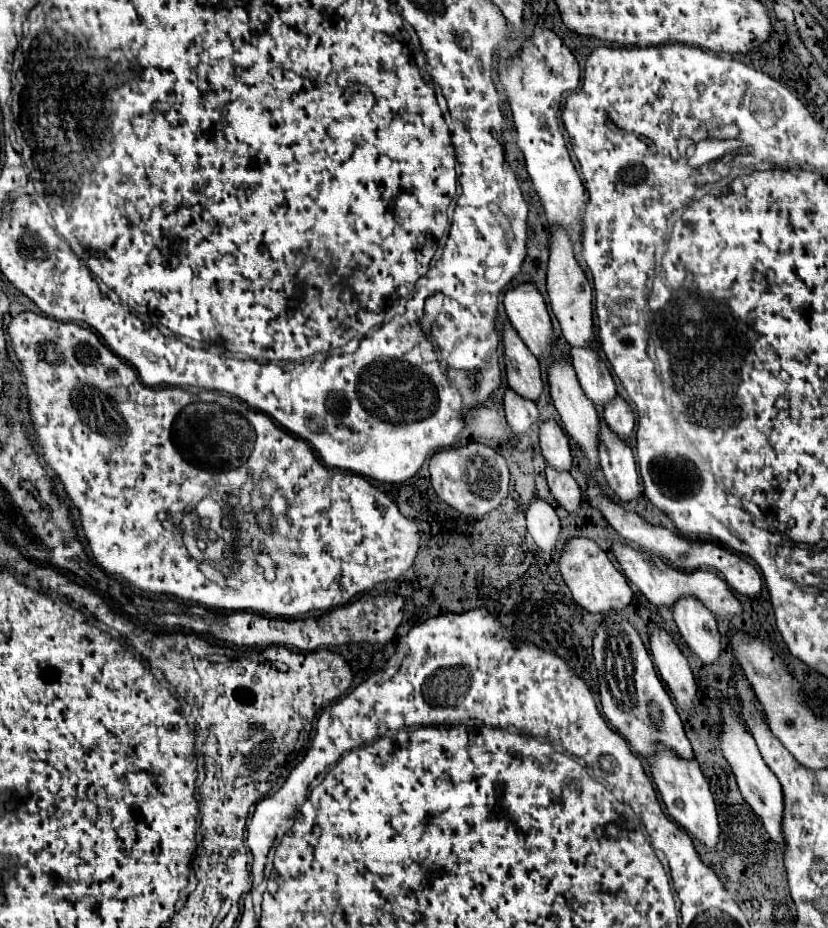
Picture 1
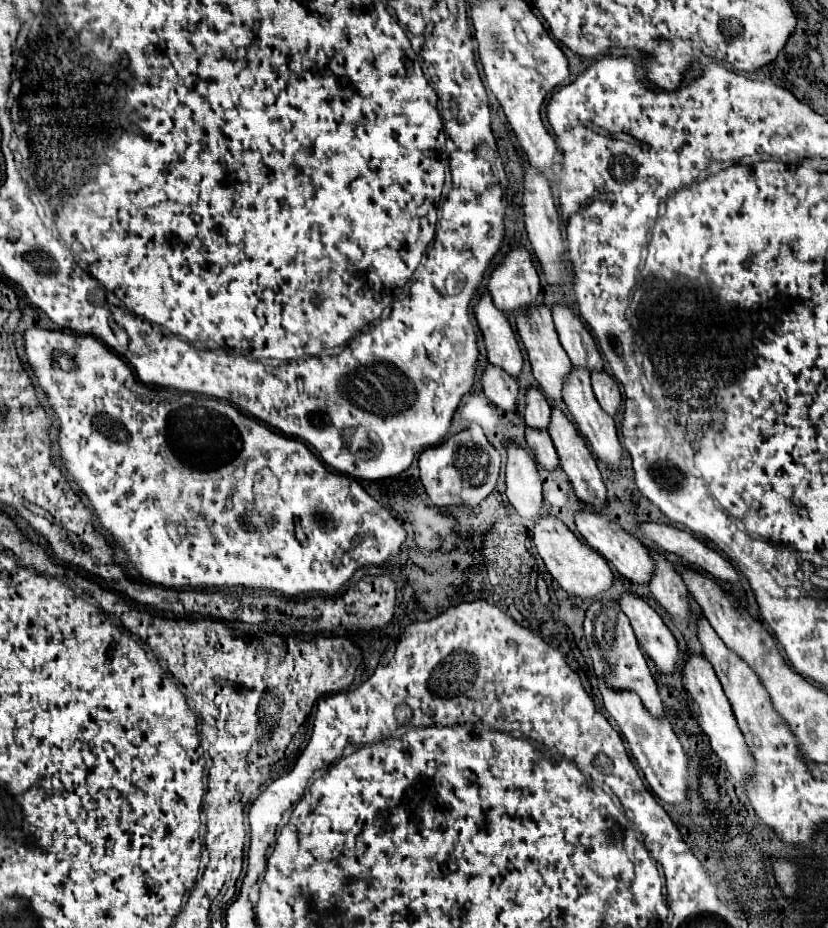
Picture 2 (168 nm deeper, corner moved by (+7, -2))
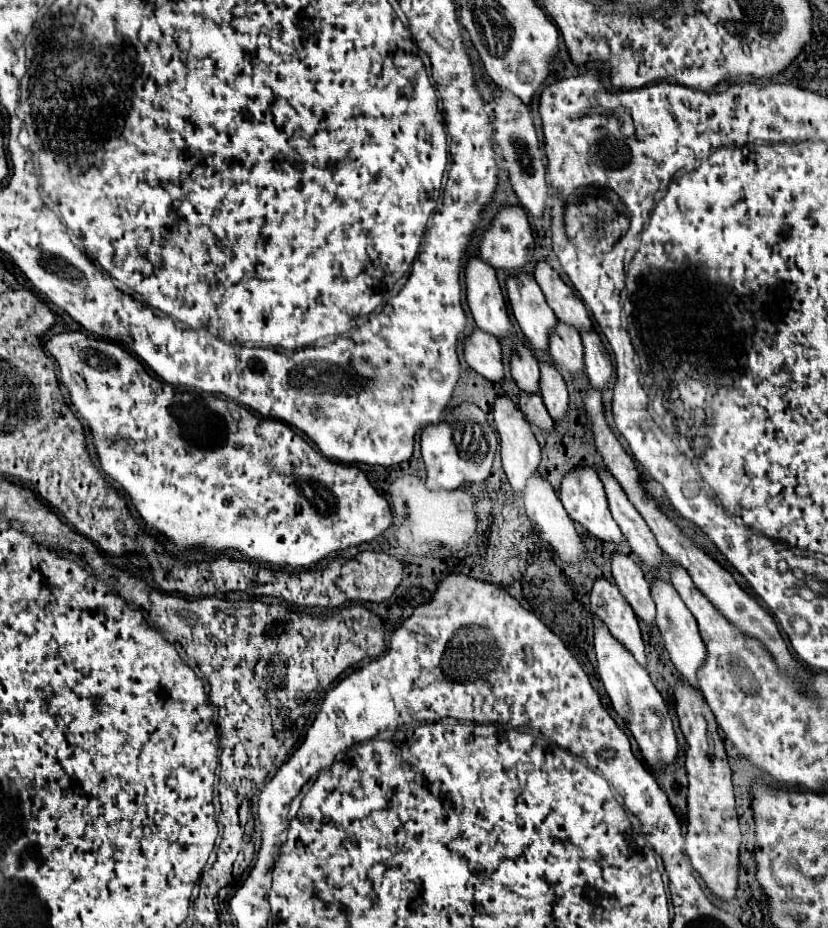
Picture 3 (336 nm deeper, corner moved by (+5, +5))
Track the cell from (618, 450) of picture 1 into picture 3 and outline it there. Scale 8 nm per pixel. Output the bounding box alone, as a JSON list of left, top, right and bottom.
[551,323,585,373]

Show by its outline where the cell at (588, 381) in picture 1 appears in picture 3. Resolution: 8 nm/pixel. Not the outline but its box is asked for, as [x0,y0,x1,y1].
[535,263,591,331]

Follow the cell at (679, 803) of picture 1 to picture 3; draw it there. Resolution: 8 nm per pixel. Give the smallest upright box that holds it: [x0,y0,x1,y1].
[595,619,679,765]

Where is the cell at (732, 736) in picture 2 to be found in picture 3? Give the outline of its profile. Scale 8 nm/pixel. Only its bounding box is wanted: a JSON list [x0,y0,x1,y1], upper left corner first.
[651,581,707,689]

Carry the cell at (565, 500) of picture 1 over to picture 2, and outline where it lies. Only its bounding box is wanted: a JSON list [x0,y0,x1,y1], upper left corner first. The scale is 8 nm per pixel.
[525,428,559,470]

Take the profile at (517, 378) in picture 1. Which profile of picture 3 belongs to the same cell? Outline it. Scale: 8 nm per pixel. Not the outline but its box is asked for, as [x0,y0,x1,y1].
[465,259,511,339]

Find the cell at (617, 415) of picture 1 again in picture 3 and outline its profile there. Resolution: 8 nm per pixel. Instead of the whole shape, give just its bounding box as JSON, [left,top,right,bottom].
[581,331,613,391]

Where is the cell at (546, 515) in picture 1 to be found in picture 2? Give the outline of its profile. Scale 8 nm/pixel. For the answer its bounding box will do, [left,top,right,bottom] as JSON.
[505,442,543,522]

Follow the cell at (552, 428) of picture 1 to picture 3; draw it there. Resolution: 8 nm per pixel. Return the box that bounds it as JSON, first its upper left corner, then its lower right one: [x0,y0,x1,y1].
[511,345,539,395]

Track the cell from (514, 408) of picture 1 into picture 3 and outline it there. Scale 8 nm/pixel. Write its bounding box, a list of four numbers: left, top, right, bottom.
[463,329,505,383]

